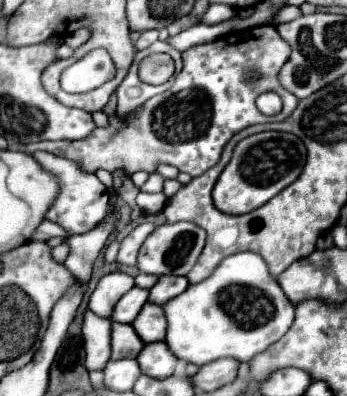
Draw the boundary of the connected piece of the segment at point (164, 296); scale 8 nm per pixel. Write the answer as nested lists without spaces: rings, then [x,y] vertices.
[[[160,276],[158,284],[148,290],[148,302],[152,304],[166,304],[174,296],[182,294],[188,288],[188,280],[184,276]]]

